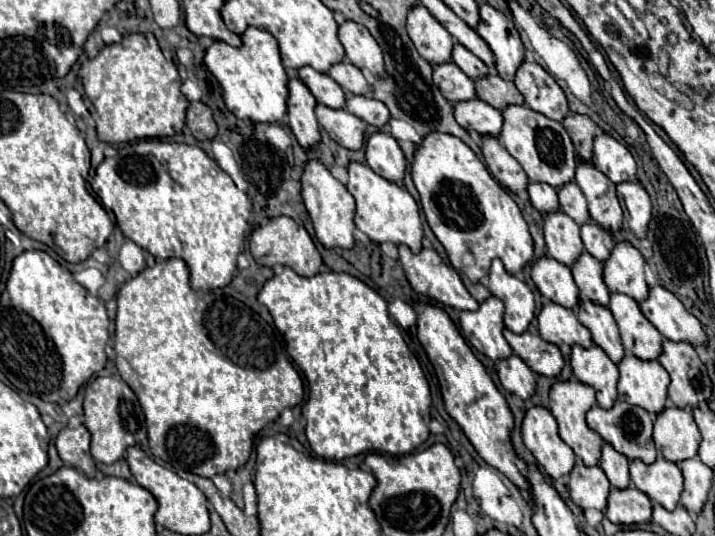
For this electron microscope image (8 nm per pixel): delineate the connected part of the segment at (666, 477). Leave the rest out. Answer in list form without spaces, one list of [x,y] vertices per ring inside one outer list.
[[[661,455],[653,465],[645,465],[641,461],[631,461],[631,483],[635,489],[645,493],[651,501],[661,505],[663,509],[673,511],[679,505],[679,495],[683,489],[681,469],[665,461]]]

